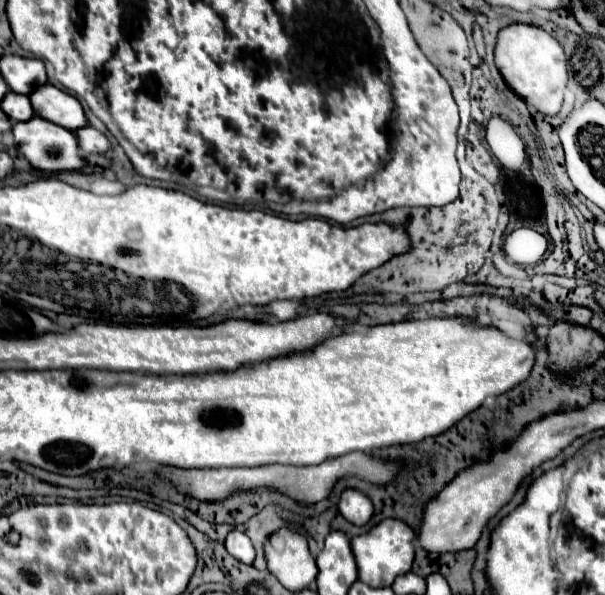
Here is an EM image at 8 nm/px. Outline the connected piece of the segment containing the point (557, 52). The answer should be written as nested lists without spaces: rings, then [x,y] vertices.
[[[514,23],[498,31],[496,41],[496,67],[500,69],[506,83],[536,111],[544,115],[556,115],[562,105],[566,81],[568,81],[568,59],[560,43],[534,25]]]

